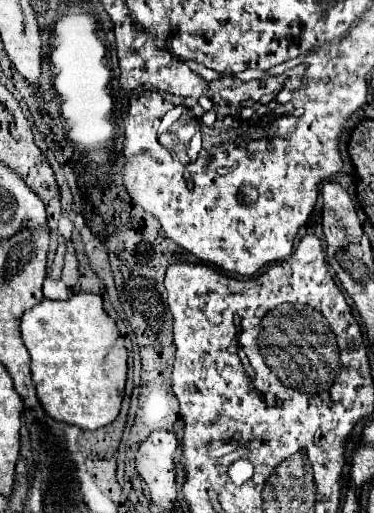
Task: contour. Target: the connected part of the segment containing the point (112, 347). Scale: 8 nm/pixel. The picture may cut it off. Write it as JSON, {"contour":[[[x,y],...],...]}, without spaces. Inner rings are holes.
{"contour":[[[76,293],[66,301],[40,301],[22,317],[22,339],[32,359],[38,399],[52,419],[96,431],[118,417],[128,353],[116,323],[104,311],[100,295]]]}

